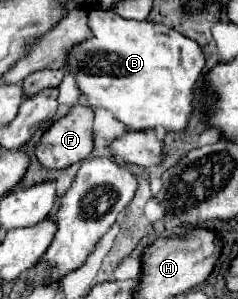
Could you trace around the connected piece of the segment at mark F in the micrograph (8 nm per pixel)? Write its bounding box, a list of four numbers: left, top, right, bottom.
[37,104,93,168]

